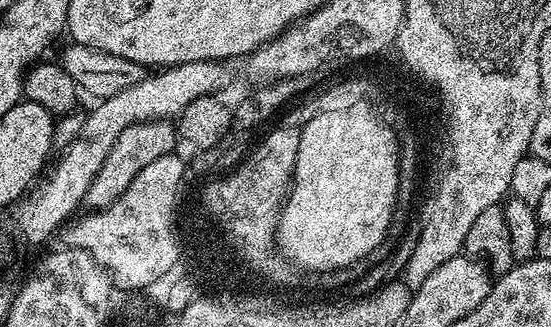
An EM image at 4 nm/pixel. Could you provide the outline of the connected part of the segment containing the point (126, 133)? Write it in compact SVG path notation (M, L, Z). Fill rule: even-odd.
M147 119L144 123L135 123L122 129L106 161L102 161L102 169L98 169L98 177L94 177L84 198L83 206L88 209L110 206L118 197L122 197L130 181L134 181L134 177L138 177L138 173L142 173L146 165L158 161L158 157L173 154L177 150L176 143L178 144L178 132L175 122L167 119Z

